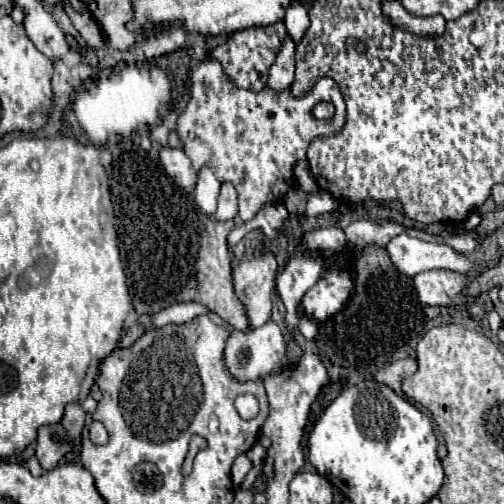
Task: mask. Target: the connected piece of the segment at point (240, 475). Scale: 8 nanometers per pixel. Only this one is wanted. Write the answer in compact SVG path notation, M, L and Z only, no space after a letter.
M240 454L236 460L234 460L234 466L232 466L232 482L234 484L240 484L244 480L244 476L252 470L252 462L246 454Z

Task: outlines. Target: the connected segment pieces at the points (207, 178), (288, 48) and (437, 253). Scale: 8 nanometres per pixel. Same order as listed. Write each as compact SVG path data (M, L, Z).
M202 166L198 172L198 184L196 184L196 204L206 216L212 216L216 210L218 190L220 190L218 178L208 166Z
M290 36L282 40L282 46L278 50L278 56L270 68L268 86L274 90L284 90L294 82L294 70L296 70L296 44Z
M398 234L396 238L392 238L388 242L388 254L394 266L410 278L424 270L434 270L434 268L452 270L460 274L476 272L474 262L468 260L464 254L456 252L454 248L436 242L424 242L408 234Z

